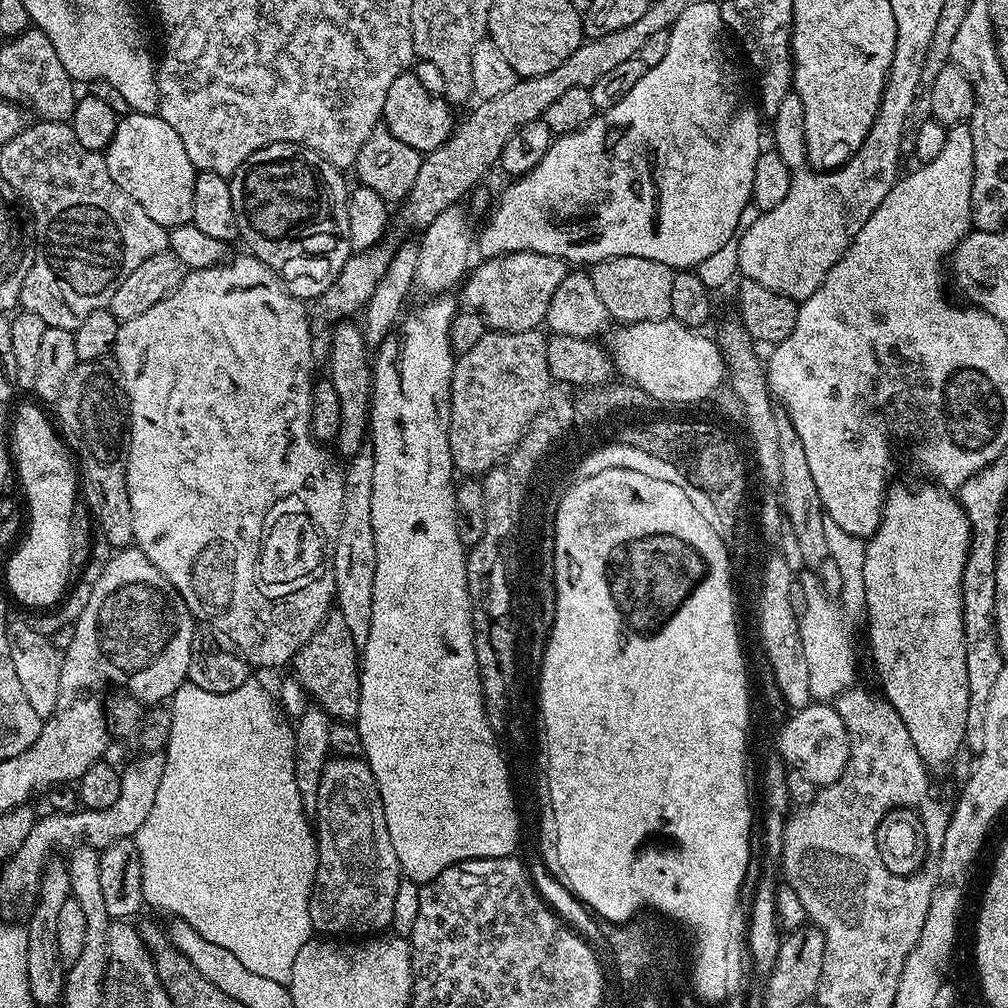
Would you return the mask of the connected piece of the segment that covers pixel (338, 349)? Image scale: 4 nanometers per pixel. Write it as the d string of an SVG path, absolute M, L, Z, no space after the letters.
M340 322L331 329L331 332L332 337L328 340L326 378L334 386L338 394L338 407L342 410L342 422L338 422L334 447L344 455L344 458L351 458L365 447L366 437L369 435L368 413L372 406L372 369L359 323Z

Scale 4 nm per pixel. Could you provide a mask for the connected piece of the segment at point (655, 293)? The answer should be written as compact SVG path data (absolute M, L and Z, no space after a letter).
M615 256L591 265L590 275L602 306L617 325L627 326L671 317L671 282L673 269L662 262L641 256Z

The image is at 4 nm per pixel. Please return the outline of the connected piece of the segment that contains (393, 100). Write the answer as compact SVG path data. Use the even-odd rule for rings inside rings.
M405 70L394 78L394 82L390 82L390 90L386 90L382 124L390 134L394 134L394 138L425 154L437 150L451 138L454 129L452 111L453 105L443 95L430 94L430 90L425 90L422 82L418 82L415 71Z

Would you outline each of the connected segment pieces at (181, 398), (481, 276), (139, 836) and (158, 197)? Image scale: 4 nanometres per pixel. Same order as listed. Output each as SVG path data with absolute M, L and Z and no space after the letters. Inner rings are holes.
M251 254L243 255L244 256L234 257L232 261L229 259L227 262L214 264L211 268L198 268L189 271L180 285L178 285L169 296L162 298L154 306L150 306L150 310L146 310L146 314L138 314L138 318L130 318L129 320L123 321L118 330L118 338L116 339L116 347L114 349L114 359L117 366L120 367L120 379L124 386L124 392L128 395L128 414L130 417L128 450L130 453L130 467L126 470L126 486L130 494L130 514L134 518L134 534L132 535L132 539L135 547L139 548L142 554L146 554L146 558L151 564L158 566L158 570L168 579L168 583L171 584L175 592L179 594L180 601L182 601L184 607L192 613L193 617L195 617L201 625L209 624L214 631L221 632L221 634L233 644L231 647L235 649L243 659L247 660L253 669L280 668L283 664L287 665L292 661L293 658L296 657L297 650L300 649L318 629L320 629L320 624L328 617L328 613L333 607L334 593L326 586L322 586L322 584L310 584L306 590L258 590L258 588L254 588L254 584L252 584L254 560L260 558L260 552L262 552L260 546L262 546L262 542L264 542L264 534L266 534L268 522L272 522L272 518L268 518L268 512L270 512L272 508L276 508L276 506L278 506L278 500L282 498L282 512L284 512L284 510L288 512L288 514L284 514L284 518L282 518L282 522L286 522L286 530L288 530L290 522L294 520L294 524L292 524L292 526L294 526L294 540L286 540L284 544L288 544L288 546L282 548L282 550L284 550L282 554L286 556L286 558L284 558L286 562L290 560L292 554L298 556L298 552L300 552L300 554L306 554L306 550L324 550L324 548L306 548L306 546L302 546L302 544L300 544L300 542L302 542L302 532L326 532L326 536L338 532L338 526L342 522L342 482L344 481L344 472L342 471L341 465L339 468L334 461L328 460L327 454L320 449L323 447L321 447L318 441L312 437L312 385L314 383L314 375L312 376L313 329L310 327L309 313L306 311L305 305L301 303L301 301L297 300L294 296L288 295L288 289L285 288L283 280L281 280L271 268L263 264L257 256Z
M511 252L505 256L490 256L479 261L481 264L471 269L463 281L465 309L479 314L489 329L497 332L530 332L545 323L551 298L558 286L570 273L570 268L557 256L547 256L537 252Z
M249 678L242 686L238 686L238 690L230 690L226 694L214 694L210 690L202 690L200 686L185 682L170 697L170 711L172 725L168 746L163 753L162 783L158 786L150 815L146 817L146 822L142 822L134 837L136 852L140 855L140 890L144 893L144 903L149 909L157 908L160 912L169 912L169 917L185 920L199 936L206 938L214 946L220 946L222 950L230 950L230 954L234 954L234 958L238 958L238 962L242 962L242 966L246 966L246 970L253 974L288 985L292 981L294 958L298 958L298 950L302 950L302 946L306 946L306 942L314 936L308 903L312 897L312 883L316 880L318 859L314 828L304 813L295 782L293 729L289 726L287 728L288 724L274 707L273 697L272 700L268 697L267 690L256 678Z
M133 112L121 115L116 122L114 138L104 152L110 178L118 182L154 222L169 230L189 223L194 206L194 182L198 169L186 155L182 138L159 114Z

